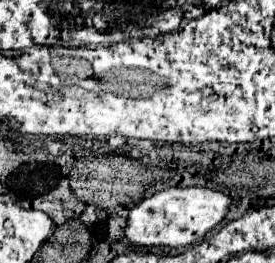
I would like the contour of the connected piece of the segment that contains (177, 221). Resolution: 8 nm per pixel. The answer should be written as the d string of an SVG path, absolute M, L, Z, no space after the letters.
M203 186L169 188L153 194L151 198L145 198L129 212L125 236L129 238L129 242L141 246L191 246L199 242L207 232L211 232L217 224L221 224L231 208L231 202L231 196Z

